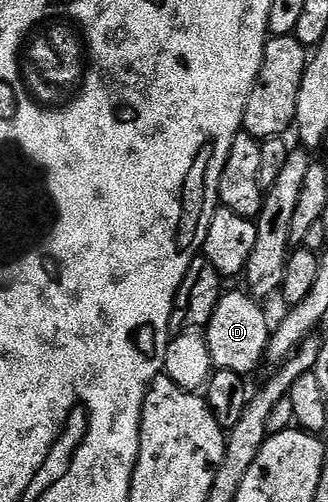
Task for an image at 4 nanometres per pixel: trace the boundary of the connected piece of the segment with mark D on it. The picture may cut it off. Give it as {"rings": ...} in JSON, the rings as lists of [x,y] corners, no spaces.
{"rings":[[[222,293],[219,304],[203,334],[209,346],[210,360],[216,369],[249,376],[249,373],[260,364],[261,358],[263,362],[269,348],[271,321],[269,322],[261,306],[264,305],[248,293]]]}

